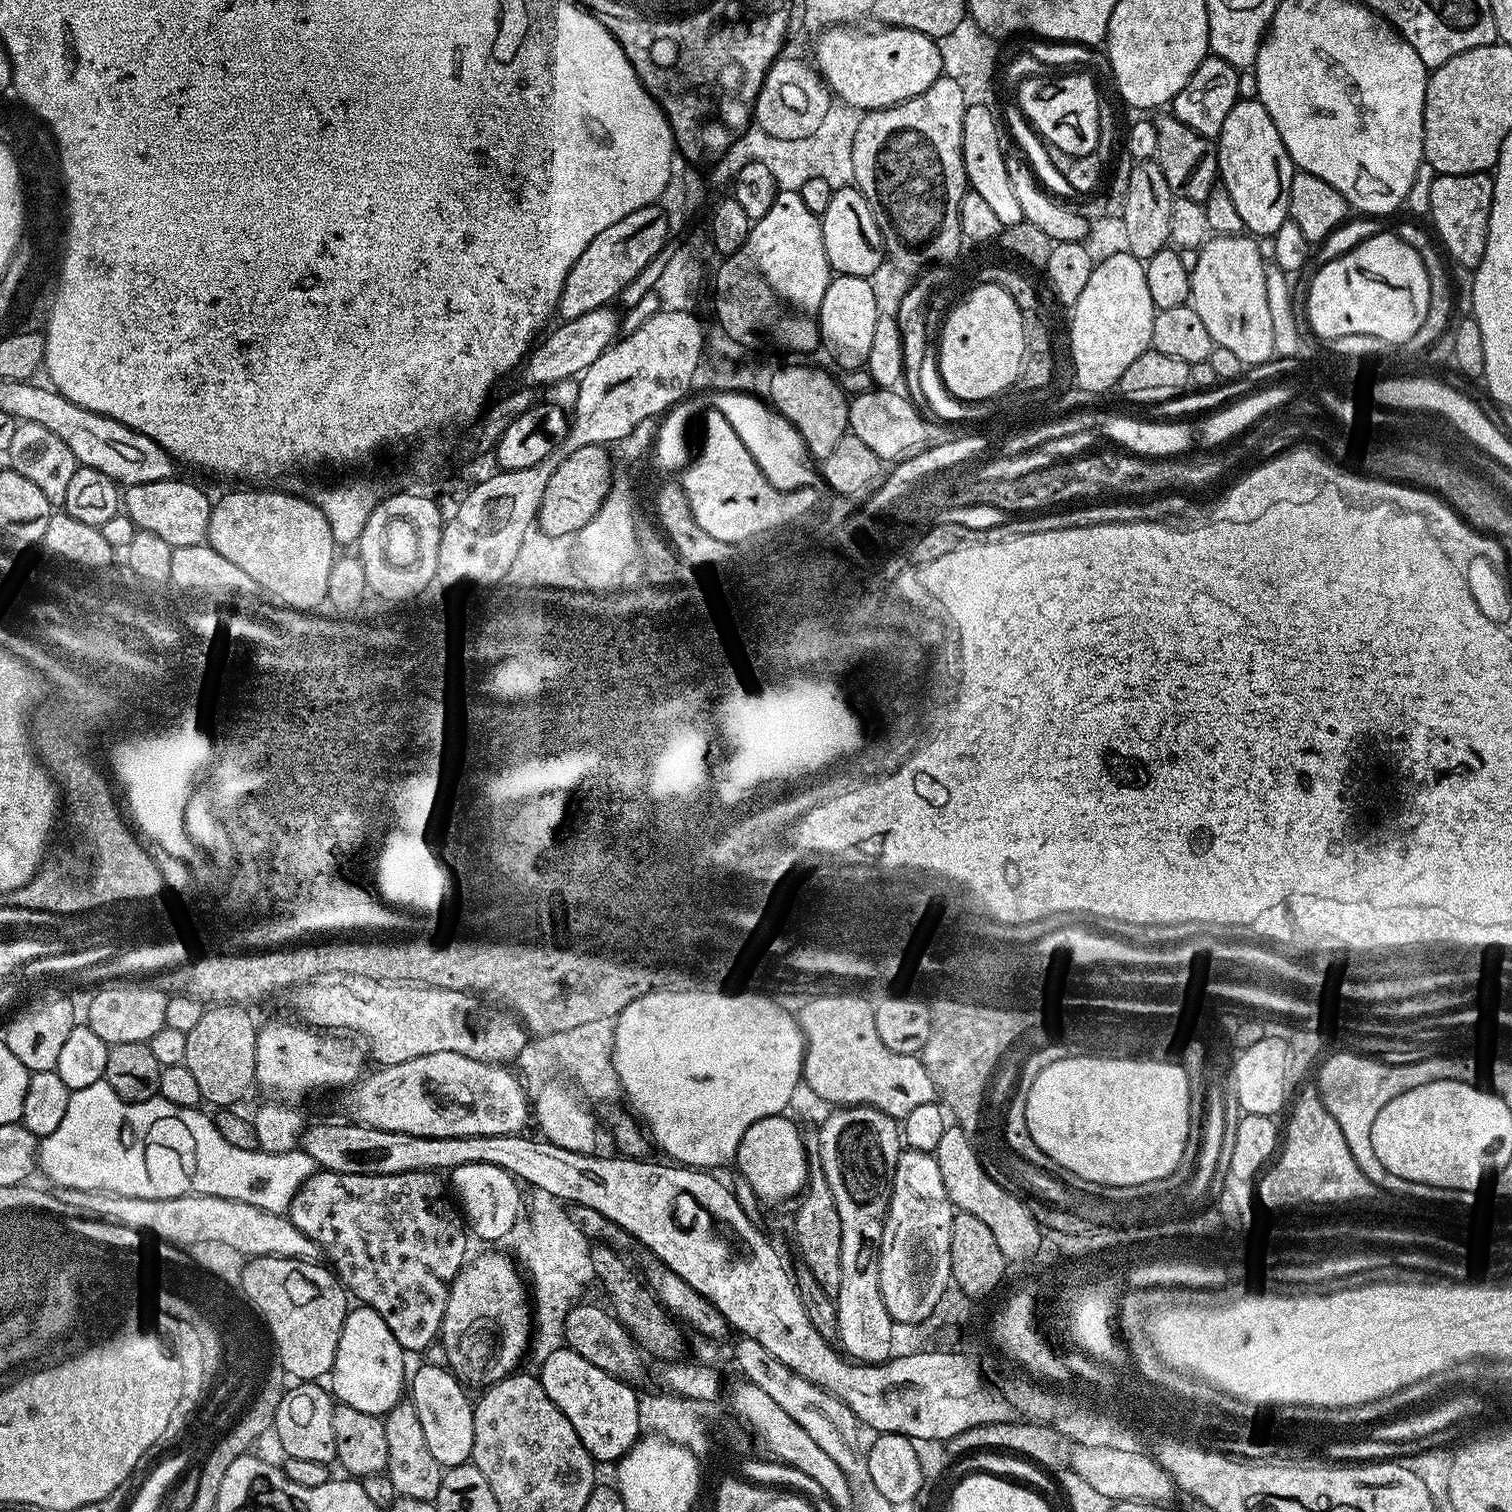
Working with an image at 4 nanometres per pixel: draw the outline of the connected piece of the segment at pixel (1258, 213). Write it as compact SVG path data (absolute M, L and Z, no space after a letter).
M1259 99L1237 100L1236 105L1230 110L1230 114L1226 114L1226 122L1222 122L1222 130L1215 141L1215 146L1219 183L1230 194L1245 229L1256 238L1261 238L1260 236L1272 237L1278 230L1278 226L1282 226L1282 222L1288 219L1290 182L1294 165L1278 134L1278 126L1274 126L1266 106L1261 104Z

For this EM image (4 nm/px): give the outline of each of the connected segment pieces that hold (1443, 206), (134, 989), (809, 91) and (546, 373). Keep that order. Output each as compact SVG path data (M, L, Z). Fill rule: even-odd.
M1487 172L1474 174L1437 175L1430 186L1430 206L1428 216L1436 227L1435 235L1440 235L1439 243L1443 251L1448 252L1468 270L1476 269L1484 261L1486 238L1490 226L1490 210L1494 198L1493 177Z
M136 982L116 983L113 983L111 986L101 987L104 988L101 992L93 994L92 1001L88 1004L86 1027L94 1030L94 1034L98 1034L98 1038L102 1038L102 1042L109 1046L121 1044L122 1042L146 1042L150 1038L154 1038L154 1034L158 1034L158 1030L162 1030L165 1027L166 1002L168 1001L168 996L159 992L158 989L150 988L149 985L144 982L142 982L142 984L132 984Z
M778 58L772 63L760 88L754 109L754 124L766 130L766 134L774 134L774 138L810 138L810 134L822 126L826 110L834 102L824 77L811 63L804 63L803 59Z
M605 306L590 310L590 314L582 314L582 318L557 323L557 328L529 351L522 365L523 383L528 386L551 386L579 377L617 339L616 330L618 332L621 327L621 317L616 316L614 309Z

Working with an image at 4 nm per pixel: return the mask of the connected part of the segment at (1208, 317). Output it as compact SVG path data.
M1213 235L1199 249L1198 266L1192 273L1192 309L1202 318L1206 331L1210 333L1213 345L1233 352L1237 358L1242 358L1246 366L1265 364L1276 356L1274 348L1274 329L1270 320L1270 302L1266 302L1266 260L1260 257L1260 248L1251 235L1238 236Z

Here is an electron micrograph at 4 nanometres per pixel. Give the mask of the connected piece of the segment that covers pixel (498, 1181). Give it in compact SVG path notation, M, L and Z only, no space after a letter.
M466 1164L451 1169L450 1184L467 1227L475 1239L477 1236L480 1240L503 1241L508 1237L516 1220L522 1215L522 1188L516 1177L498 1166Z

